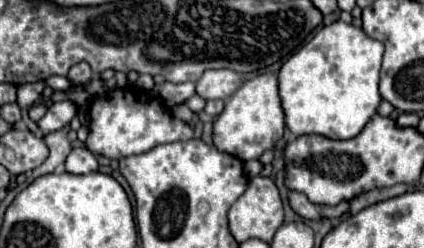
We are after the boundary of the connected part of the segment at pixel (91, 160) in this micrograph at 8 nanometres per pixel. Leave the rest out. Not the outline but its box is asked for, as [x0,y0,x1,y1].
[65,147,97,175]

